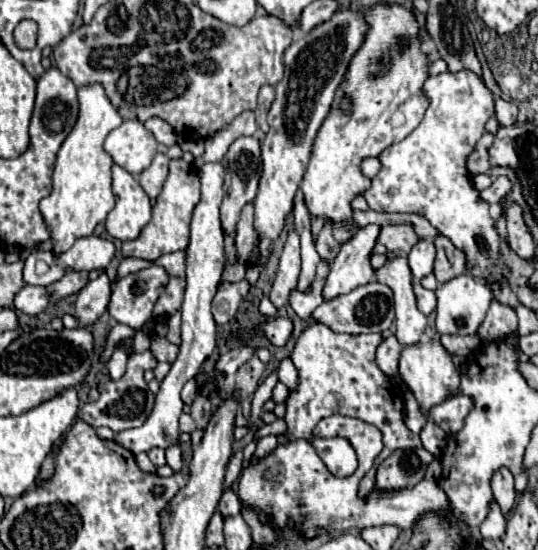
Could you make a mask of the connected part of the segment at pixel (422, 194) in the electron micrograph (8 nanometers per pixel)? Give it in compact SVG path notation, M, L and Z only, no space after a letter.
M456 71L456 73L440 73L428 77L424 83L424 91L430 97L430 107L422 119L422 123L400 143L390 145L380 153L382 169L372 179L372 187L364 193L372 211L386 211L386 213L418 213L426 217L442 235L446 235L454 247L458 247L466 255L466 269L472 277L482 279L484 283L496 281L498 285L508 283L510 267L502 261L500 247L502 237L496 231L496 221L488 213L488 203L480 199L480 193L474 189L470 173L466 169L466 157L472 153L476 141L484 133L484 125L490 117L494 117L494 99L482 77L474 75L472 71Z

